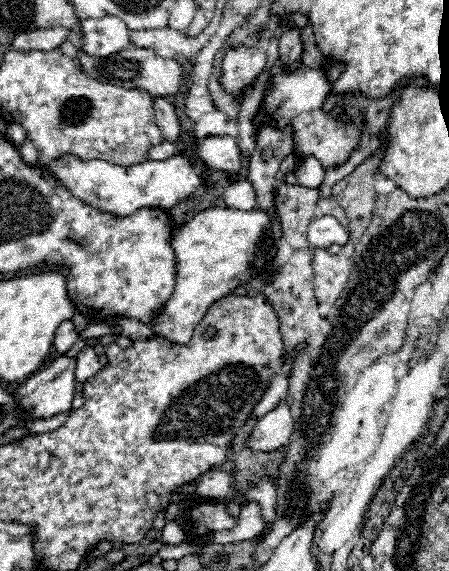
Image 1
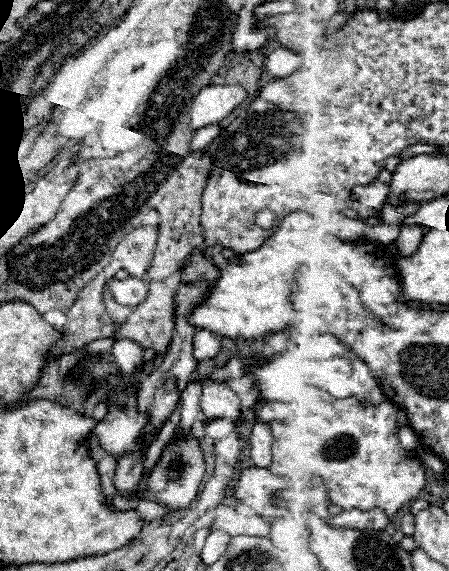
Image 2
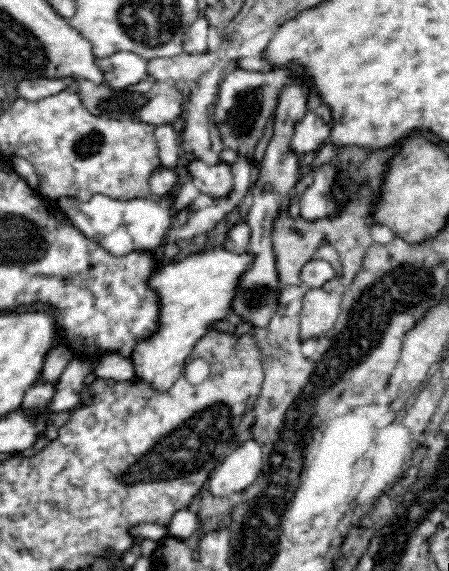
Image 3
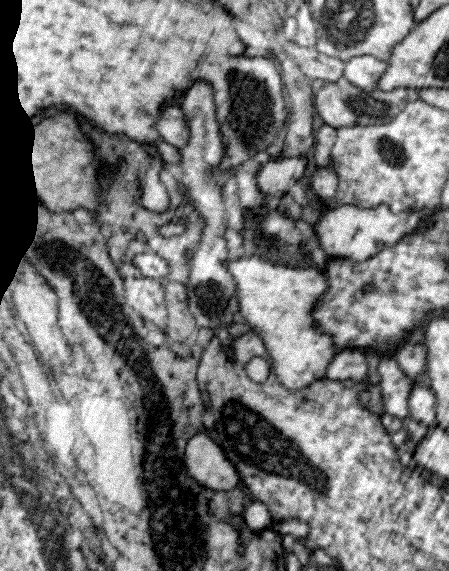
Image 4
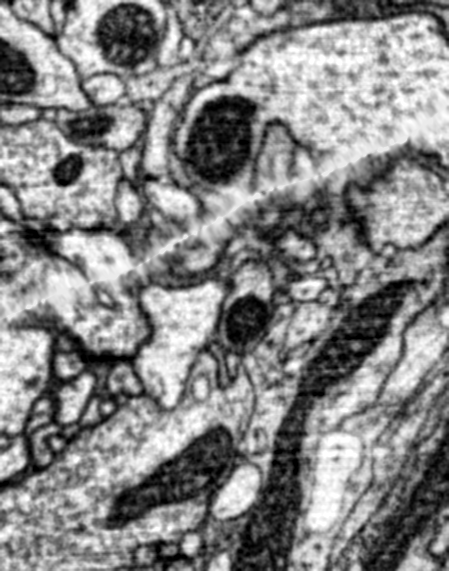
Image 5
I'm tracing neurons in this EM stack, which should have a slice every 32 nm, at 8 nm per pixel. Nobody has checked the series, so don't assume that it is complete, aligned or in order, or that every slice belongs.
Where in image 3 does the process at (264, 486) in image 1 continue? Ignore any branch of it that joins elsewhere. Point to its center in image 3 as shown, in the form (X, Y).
(215, 548)

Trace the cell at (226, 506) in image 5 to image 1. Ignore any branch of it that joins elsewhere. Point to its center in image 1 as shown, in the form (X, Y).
(273, 430)

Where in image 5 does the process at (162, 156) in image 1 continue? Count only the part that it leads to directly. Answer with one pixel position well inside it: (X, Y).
(128, 205)

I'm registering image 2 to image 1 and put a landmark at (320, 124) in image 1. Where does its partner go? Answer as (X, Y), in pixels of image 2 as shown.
(108, 396)

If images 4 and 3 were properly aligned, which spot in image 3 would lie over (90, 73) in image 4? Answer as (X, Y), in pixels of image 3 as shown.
(399, 91)

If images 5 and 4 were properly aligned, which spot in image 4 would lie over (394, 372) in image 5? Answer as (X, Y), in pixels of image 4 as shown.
(65, 336)

